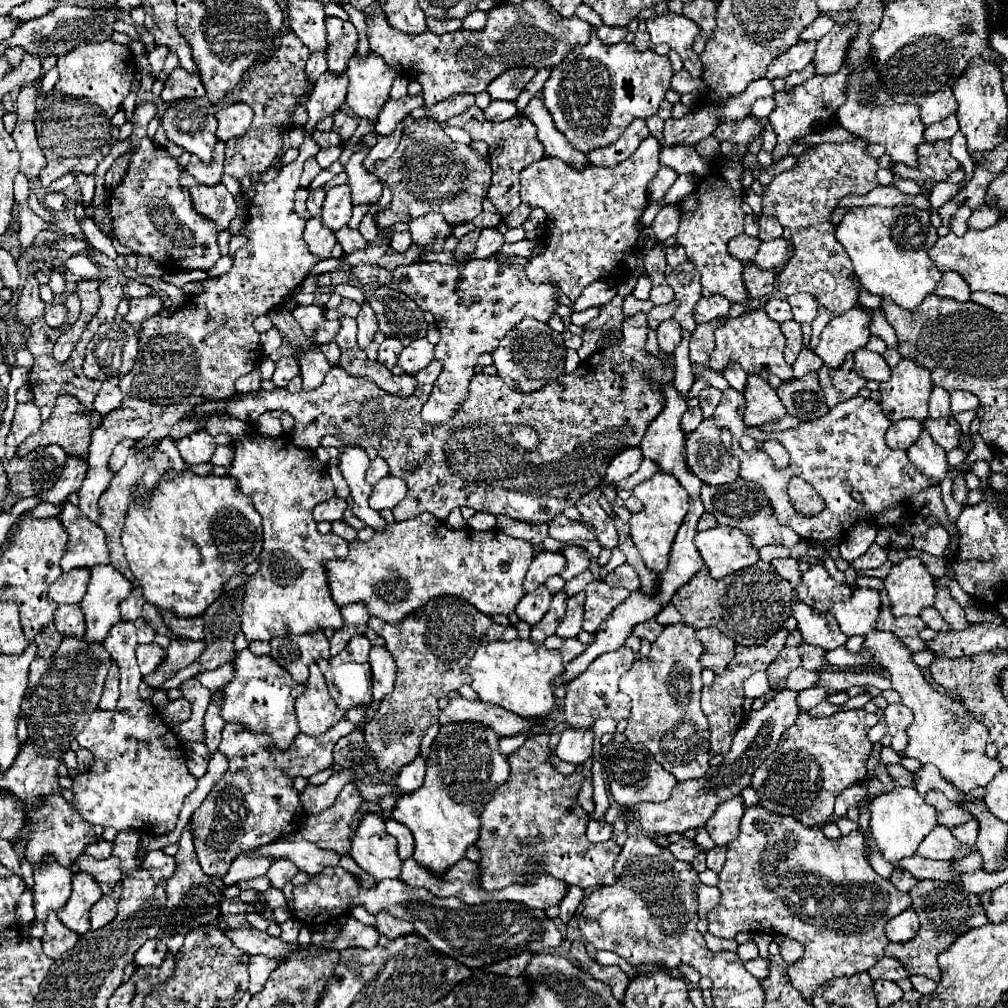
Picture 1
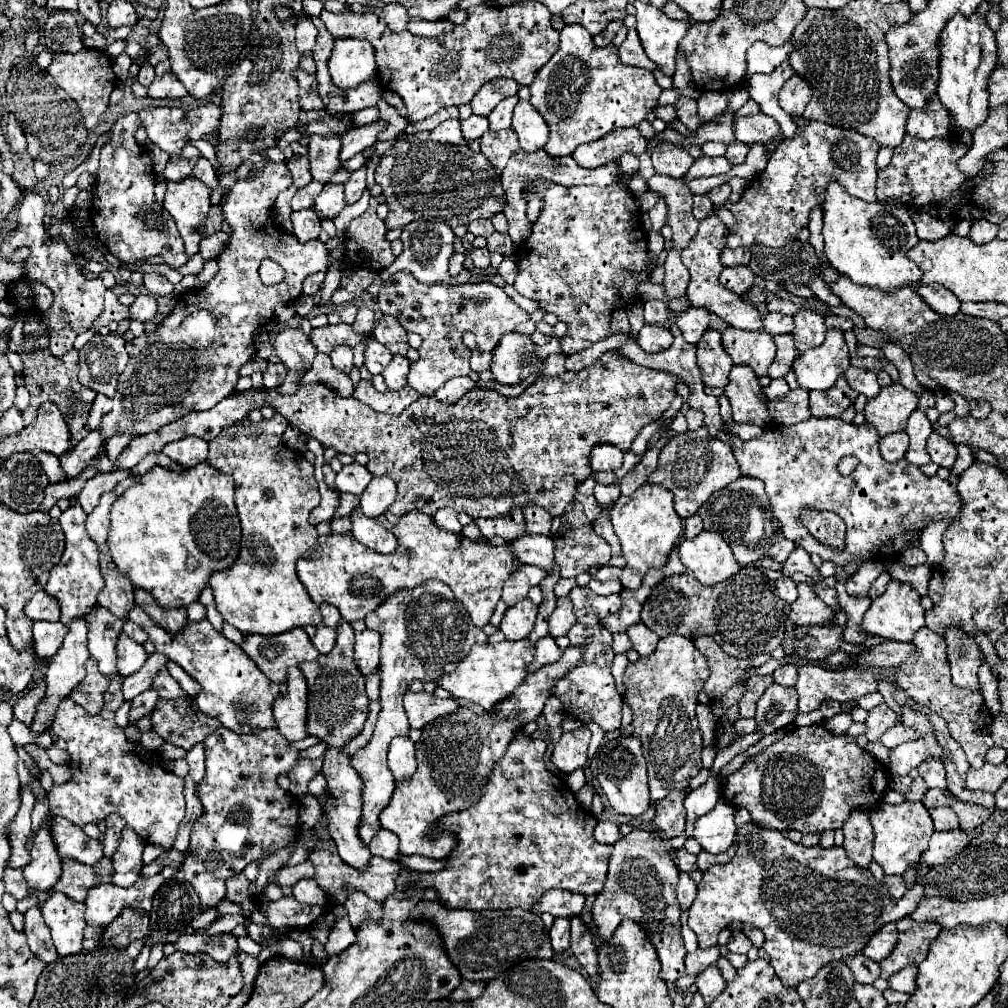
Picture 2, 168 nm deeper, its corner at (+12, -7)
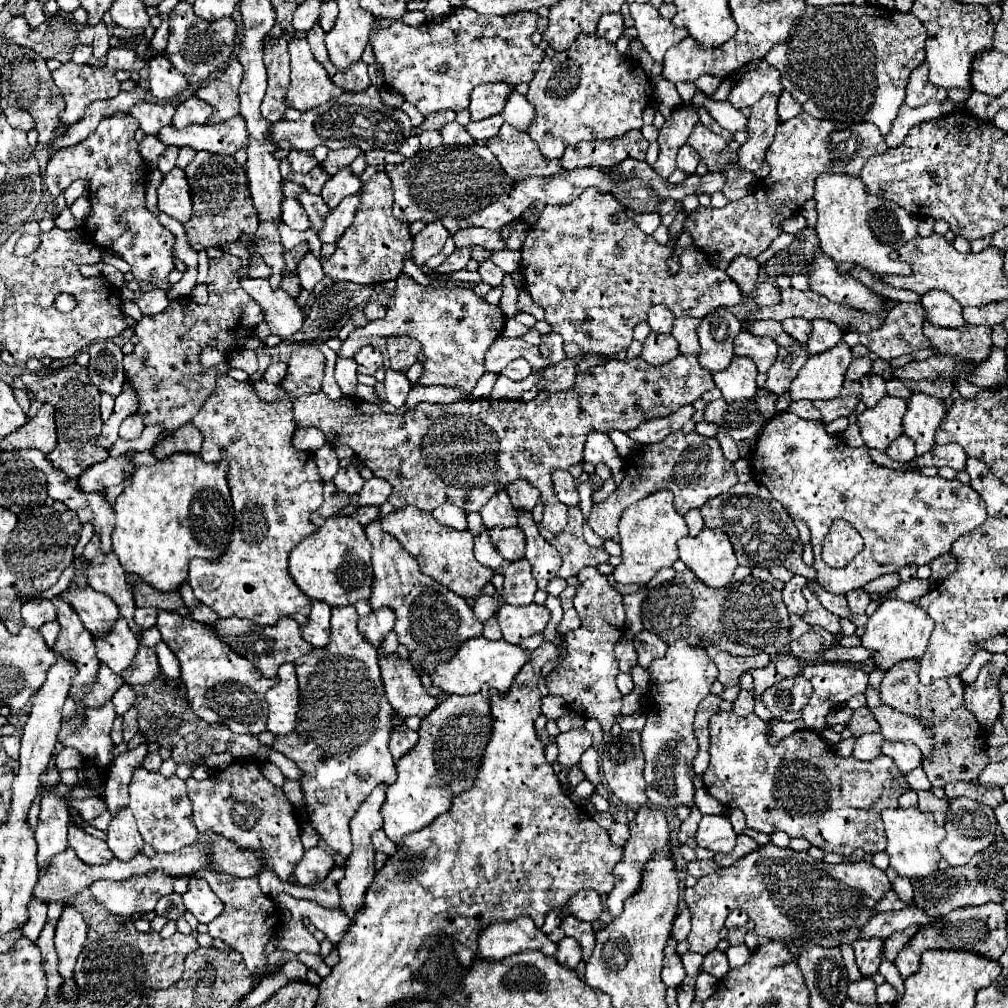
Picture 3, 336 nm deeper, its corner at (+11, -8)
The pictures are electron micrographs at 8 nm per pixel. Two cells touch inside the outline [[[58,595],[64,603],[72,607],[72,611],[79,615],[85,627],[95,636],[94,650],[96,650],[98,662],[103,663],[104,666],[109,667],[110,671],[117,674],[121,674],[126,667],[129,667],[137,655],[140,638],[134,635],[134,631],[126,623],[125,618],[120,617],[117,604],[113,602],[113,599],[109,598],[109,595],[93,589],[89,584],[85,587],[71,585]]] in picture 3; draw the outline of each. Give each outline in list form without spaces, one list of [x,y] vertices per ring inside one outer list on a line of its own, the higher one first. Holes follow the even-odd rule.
[[[89,584],[85,587],[71,585],[58,595],[64,603],[72,607],[72,611],[79,615],[82,623],[95,637],[104,635],[120,617],[113,599]]]
[[[119,617],[109,631],[94,638],[98,662],[109,667],[110,671],[121,674],[137,655],[139,640],[125,618]]]

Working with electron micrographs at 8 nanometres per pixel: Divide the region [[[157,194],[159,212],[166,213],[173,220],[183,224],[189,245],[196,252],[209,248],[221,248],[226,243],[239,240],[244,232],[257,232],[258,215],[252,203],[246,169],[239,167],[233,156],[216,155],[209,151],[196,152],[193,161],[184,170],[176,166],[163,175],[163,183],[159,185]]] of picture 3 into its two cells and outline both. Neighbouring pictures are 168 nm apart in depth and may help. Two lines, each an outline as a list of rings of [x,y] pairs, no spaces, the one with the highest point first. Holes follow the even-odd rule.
[[[196,152],[184,173],[192,198],[192,215],[183,227],[193,250],[221,248],[226,243],[239,240],[244,232],[257,232],[258,215],[252,203],[246,169],[239,167],[233,156]]]
[[[172,167],[163,175],[163,183],[157,189],[159,212],[166,213],[181,224],[189,222],[192,215],[192,198],[184,170]]]

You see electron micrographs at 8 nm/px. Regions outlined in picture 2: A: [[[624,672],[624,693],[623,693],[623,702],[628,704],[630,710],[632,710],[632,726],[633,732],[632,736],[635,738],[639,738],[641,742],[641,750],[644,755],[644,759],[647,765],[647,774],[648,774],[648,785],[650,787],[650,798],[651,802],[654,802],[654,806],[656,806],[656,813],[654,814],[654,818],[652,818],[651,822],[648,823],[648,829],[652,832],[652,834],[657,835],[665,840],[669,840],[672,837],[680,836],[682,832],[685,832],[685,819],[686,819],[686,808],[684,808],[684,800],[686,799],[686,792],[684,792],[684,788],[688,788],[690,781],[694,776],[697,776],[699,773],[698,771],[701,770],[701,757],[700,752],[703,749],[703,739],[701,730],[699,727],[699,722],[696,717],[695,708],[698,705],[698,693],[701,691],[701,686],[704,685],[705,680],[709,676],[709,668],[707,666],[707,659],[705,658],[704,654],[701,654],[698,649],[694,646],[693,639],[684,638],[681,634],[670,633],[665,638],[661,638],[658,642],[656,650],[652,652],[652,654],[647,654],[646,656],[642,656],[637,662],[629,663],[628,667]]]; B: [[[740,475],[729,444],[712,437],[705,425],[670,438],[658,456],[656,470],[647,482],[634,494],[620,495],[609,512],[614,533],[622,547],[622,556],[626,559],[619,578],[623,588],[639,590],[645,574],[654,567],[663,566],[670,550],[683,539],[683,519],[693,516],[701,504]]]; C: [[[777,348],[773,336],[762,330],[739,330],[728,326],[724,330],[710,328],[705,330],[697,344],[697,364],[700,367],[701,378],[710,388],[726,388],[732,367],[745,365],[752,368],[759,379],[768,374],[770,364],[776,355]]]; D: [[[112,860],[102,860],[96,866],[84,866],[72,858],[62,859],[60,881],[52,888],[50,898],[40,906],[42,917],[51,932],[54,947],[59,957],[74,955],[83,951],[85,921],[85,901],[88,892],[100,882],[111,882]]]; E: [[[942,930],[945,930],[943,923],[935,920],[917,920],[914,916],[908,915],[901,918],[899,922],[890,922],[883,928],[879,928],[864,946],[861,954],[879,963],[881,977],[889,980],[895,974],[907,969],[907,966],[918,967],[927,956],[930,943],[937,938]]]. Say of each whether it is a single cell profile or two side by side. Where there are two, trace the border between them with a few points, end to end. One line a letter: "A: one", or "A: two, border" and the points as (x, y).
A: two, border (683, 790), (675, 789), (654, 802)
B: two, border (647, 482), (663, 485), (673, 496), (673, 508), (683, 518)
C: two, border (721, 332), (720, 344), (734, 365)
D: two, border (51, 892), (59, 891), (74, 900), (84, 902)
E: two, border (897, 922), (896, 929), (898, 935), (895, 946), (879, 963)

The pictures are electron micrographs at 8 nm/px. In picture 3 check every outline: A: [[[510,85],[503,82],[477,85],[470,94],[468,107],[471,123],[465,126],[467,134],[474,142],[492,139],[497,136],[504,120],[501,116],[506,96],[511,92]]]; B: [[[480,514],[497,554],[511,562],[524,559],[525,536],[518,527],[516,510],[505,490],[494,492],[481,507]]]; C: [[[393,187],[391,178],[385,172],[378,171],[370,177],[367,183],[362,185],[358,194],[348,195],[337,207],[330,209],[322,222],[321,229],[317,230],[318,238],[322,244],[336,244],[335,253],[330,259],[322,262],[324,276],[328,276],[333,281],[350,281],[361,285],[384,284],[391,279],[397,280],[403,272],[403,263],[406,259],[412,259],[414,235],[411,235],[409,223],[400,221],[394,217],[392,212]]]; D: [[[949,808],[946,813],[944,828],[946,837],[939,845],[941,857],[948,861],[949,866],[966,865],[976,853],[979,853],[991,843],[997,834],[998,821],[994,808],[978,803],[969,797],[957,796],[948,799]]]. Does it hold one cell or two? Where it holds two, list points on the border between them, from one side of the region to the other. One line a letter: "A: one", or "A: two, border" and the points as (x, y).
A: two, border (500, 114), (493, 114), (472, 122)
B: two, border (517, 526), (494, 527), (488, 530)
C: two, border (359, 193), (359, 202), (353, 212), (353, 219), (340, 235), (336, 244)
D: one

